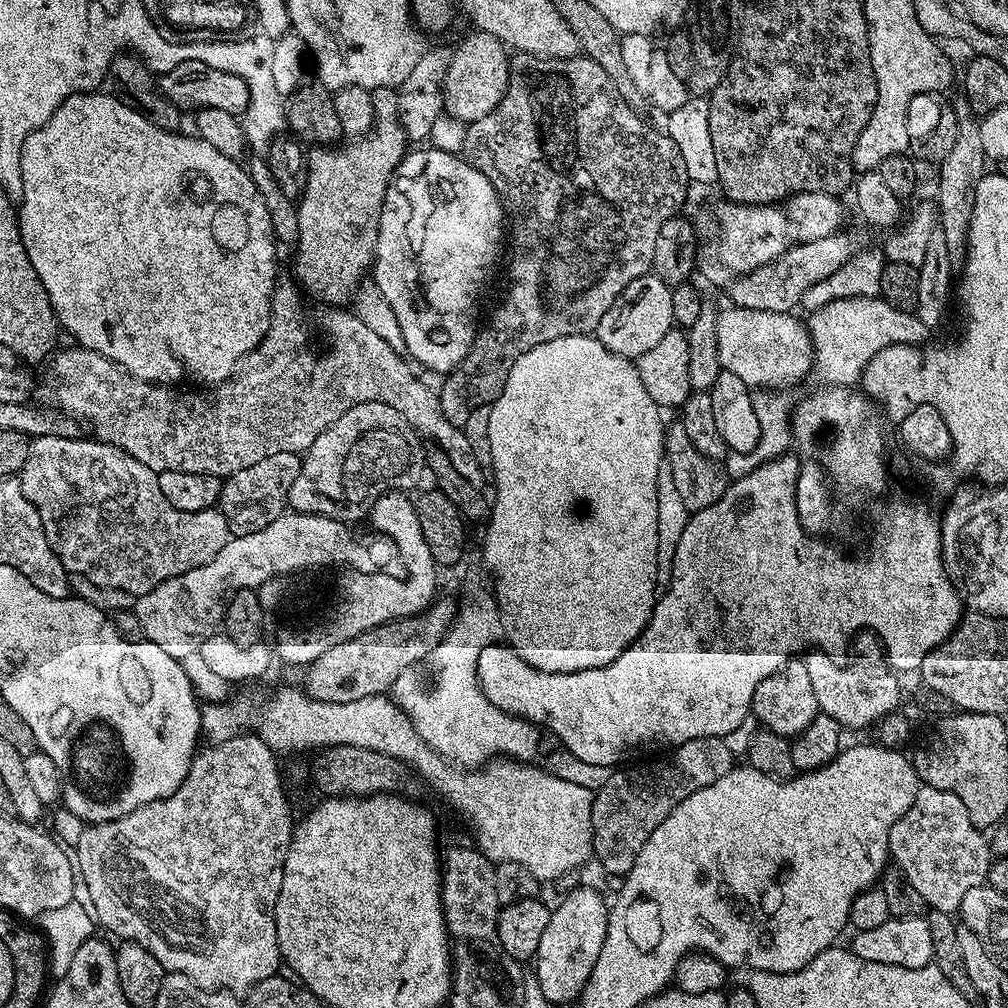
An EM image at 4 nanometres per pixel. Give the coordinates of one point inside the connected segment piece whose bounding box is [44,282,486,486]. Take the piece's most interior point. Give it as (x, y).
(285, 396)

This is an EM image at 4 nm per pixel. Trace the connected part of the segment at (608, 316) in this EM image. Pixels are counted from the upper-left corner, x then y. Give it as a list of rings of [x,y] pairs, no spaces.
[[[649,274],[630,282],[630,286],[622,290],[614,306],[602,314],[602,322],[598,322],[594,335],[602,342],[602,346],[606,346],[606,350],[635,362],[667,332],[673,331],[675,324],[672,288],[662,282],[662,278]]]

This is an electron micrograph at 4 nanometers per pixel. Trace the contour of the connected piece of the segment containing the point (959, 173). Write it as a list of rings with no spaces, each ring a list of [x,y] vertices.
[[[963,98],[957,100],[954,107],[958,122],[958,136],[953,150],[938,164],[940,181],[936,184],[936,204],[940,207],[938,224],[946,234],[946,246],[949,248],[949,258],[952,262],[963,261],[966,255],[968,227],[974,210],[974,194],[978,182],[986,174],[986,168],[984,168],[986,157],[982,150],[980,120],[974,118],[973,110],[967,100]]]

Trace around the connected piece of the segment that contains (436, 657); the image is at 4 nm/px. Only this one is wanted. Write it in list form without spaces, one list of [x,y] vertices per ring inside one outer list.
[[[477,566],[476,569],[472,572],[472,580],[468,580],[464,584],[464,592],[468,595],[468,601],[465,604],[461,603],[458,608],[458,615],[456,621],[453,622],[452,628],[445,636],[442,643],[433,650],[430,657],[430,665],[432,664],[432,685],[428,685],[422,677],[419,676],[419,671],[409,670],[403,672],[402,675],[396,679],[396,683],[392,685],[390,689],[390,695],[393,700],[395,700],[396,705],[405,712],[406,715],[410,718],[410,722],[414,726],[414,730],[422,737],[422,739],[427,742],[430,747],[433,748],[440,756],[444,757],[446,760],[451,760],[453,764],[467,768],[469,770],[479,769],[481,766],[495,761],[497,758],[508,757],[517,762],[532,762],[537,758],[536,751],[540,748],[540,735],[542,735],[541,729],[537,725],[531,724],[529,720],[524,720],[520,716],[509,716],[508,713],[502,711],[498,706],[494,706],[492,703],[485,698],[484,692],[480,689],[480,683],[478,682],[478,656],[482,654],[482,650],[488,644],[495,644],[501,639],[504,635],[504,623],[500,617],[500,607],[496,605],[495,595],[490,591],[490,576],[483,567]]]

